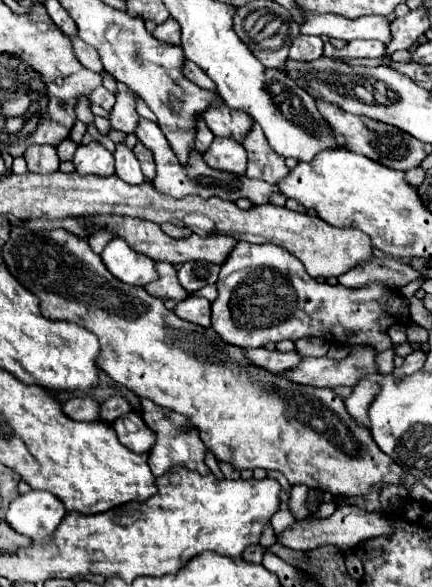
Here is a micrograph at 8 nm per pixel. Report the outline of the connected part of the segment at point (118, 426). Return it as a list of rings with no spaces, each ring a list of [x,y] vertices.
[[[128,412],[126,416],[114,420],[112,428],[118,434],[120,444],[130,448],[136,454],[148,454],[154,444],[152,430],[142,422],[142,418],[136,412]]]

